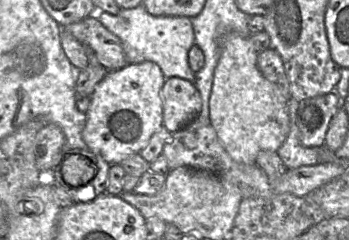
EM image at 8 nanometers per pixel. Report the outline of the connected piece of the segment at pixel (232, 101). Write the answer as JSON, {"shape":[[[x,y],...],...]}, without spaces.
{"shape":[[[228,34],[223,40],[209,99],[210,124],[231,158],[243,164],[255,164],[260,151],[277,152],[290,132],[288,100],[259,70],[258,53],[250,37]]]}

